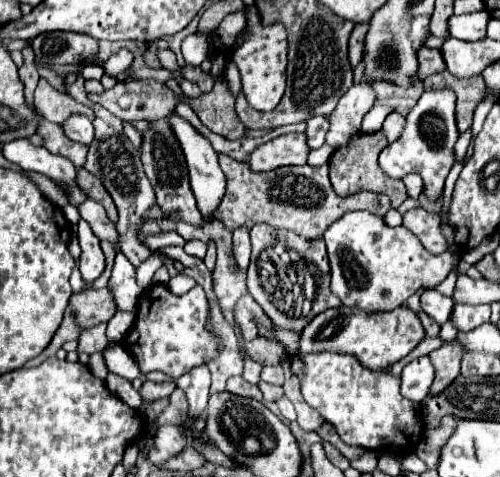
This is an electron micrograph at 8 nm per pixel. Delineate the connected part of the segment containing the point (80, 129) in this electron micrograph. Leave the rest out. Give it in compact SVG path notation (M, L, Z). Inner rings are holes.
M71 115L67 121L61 123L63 133L77 143L89 145L93 141L93 125L85 115Z

